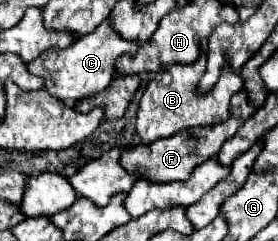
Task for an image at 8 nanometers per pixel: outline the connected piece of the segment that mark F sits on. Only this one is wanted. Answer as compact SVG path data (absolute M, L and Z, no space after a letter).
M240 91L234 101L232 101L232 115L228 121L218 123L214 127L194 127L194 131L178 131L178 135L172 135L170 139L160 139L150 143L150 147L146 145L136 145L128 151L122 153L122 167L128 173L134 173L142 179L148 181L156 181L156 183L168 183L168 181L186 181L192 173L194 167L202 165L206 159L212 159L218 155L218 147L222 147L222 143L230 137L236 135L236 129L240 127L240 123L244 123L244 119L248 119L256 107L250 103L250 99L246 99L246 91Z

